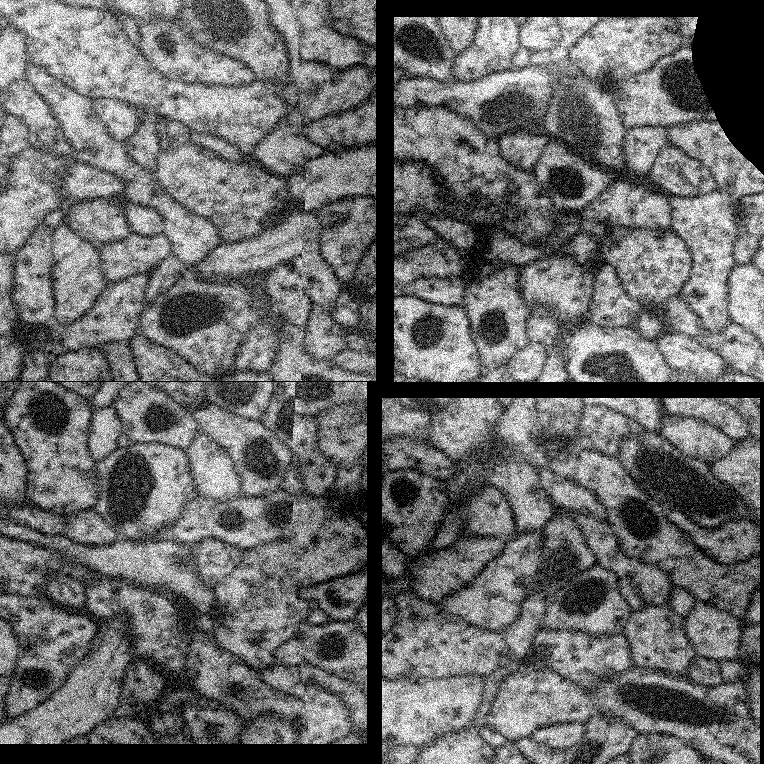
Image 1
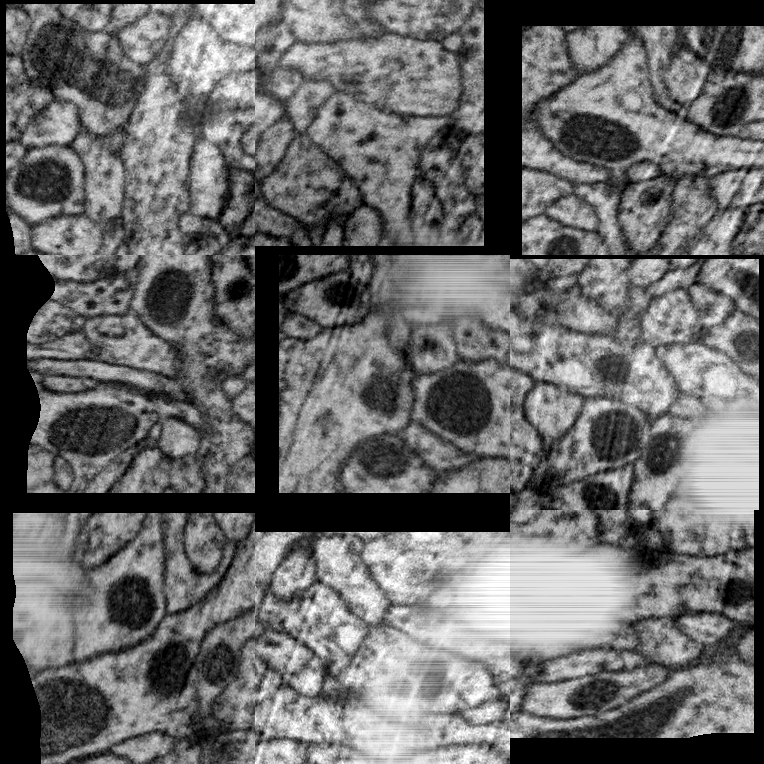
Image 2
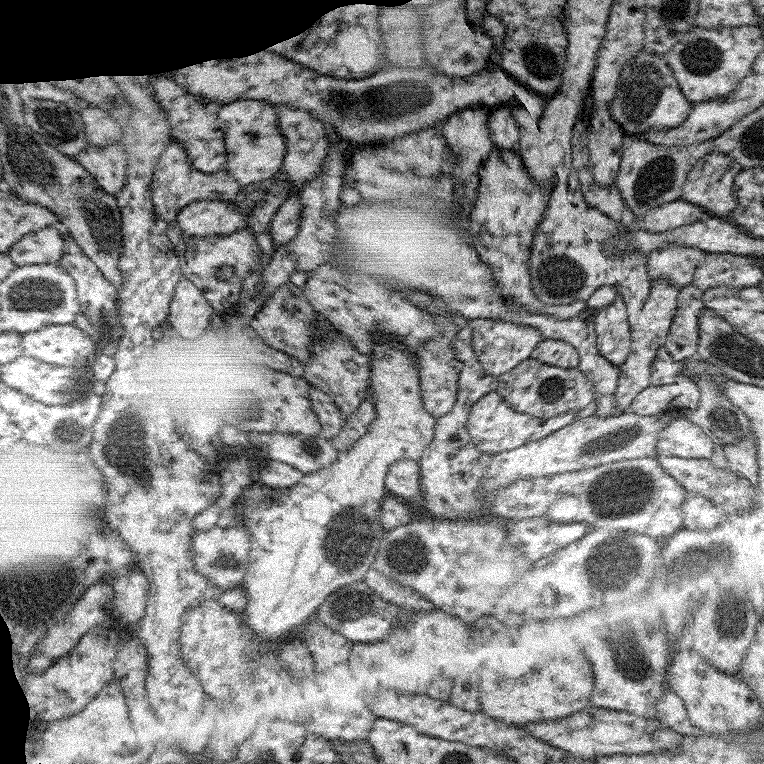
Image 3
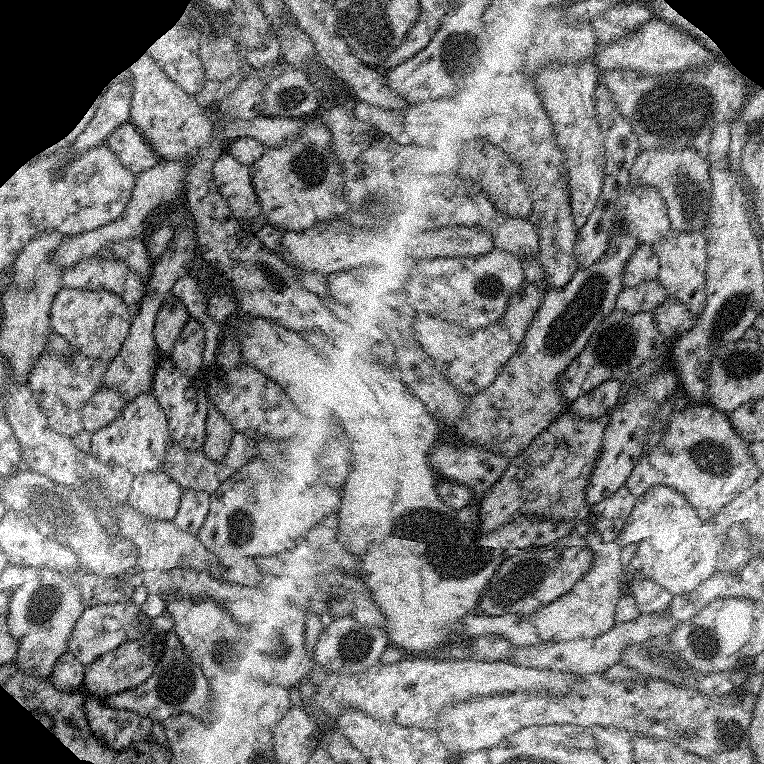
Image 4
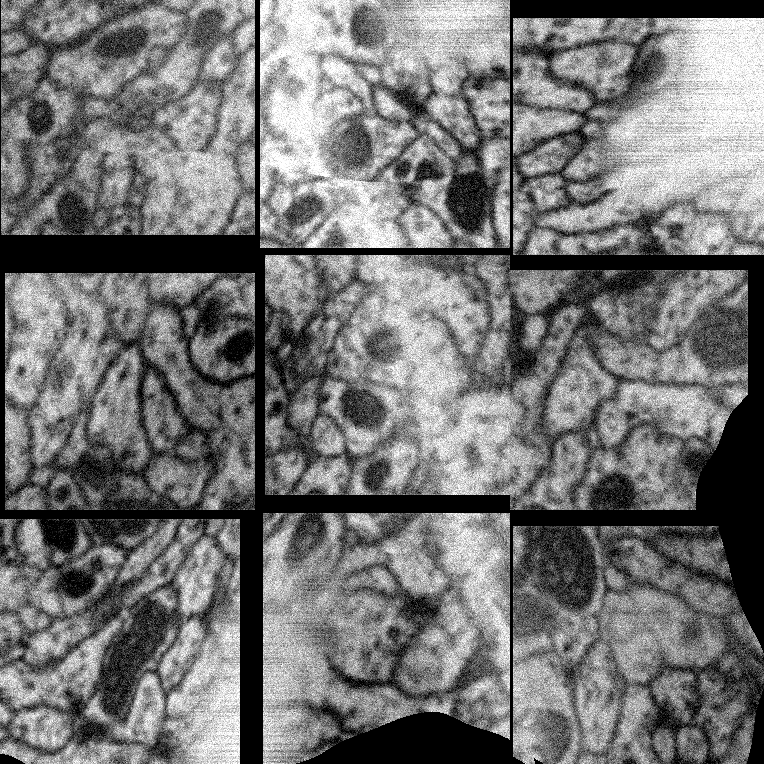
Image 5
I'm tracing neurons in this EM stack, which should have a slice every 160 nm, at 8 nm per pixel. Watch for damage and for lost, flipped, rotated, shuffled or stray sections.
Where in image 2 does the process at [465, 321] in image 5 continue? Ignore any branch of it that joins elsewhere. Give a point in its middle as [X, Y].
[540, 65]

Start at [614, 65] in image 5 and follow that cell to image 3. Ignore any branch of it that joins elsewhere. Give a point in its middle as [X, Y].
[175, 183]

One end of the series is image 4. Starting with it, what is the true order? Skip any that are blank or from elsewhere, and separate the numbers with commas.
4, 3, 2, 1, 5

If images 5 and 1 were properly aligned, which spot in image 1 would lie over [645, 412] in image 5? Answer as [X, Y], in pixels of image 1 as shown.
[320, 31]

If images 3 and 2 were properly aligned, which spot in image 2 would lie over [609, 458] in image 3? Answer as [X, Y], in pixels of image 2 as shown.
[602, 329]

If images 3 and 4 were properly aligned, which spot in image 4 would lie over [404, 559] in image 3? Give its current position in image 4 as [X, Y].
[499, 518]

